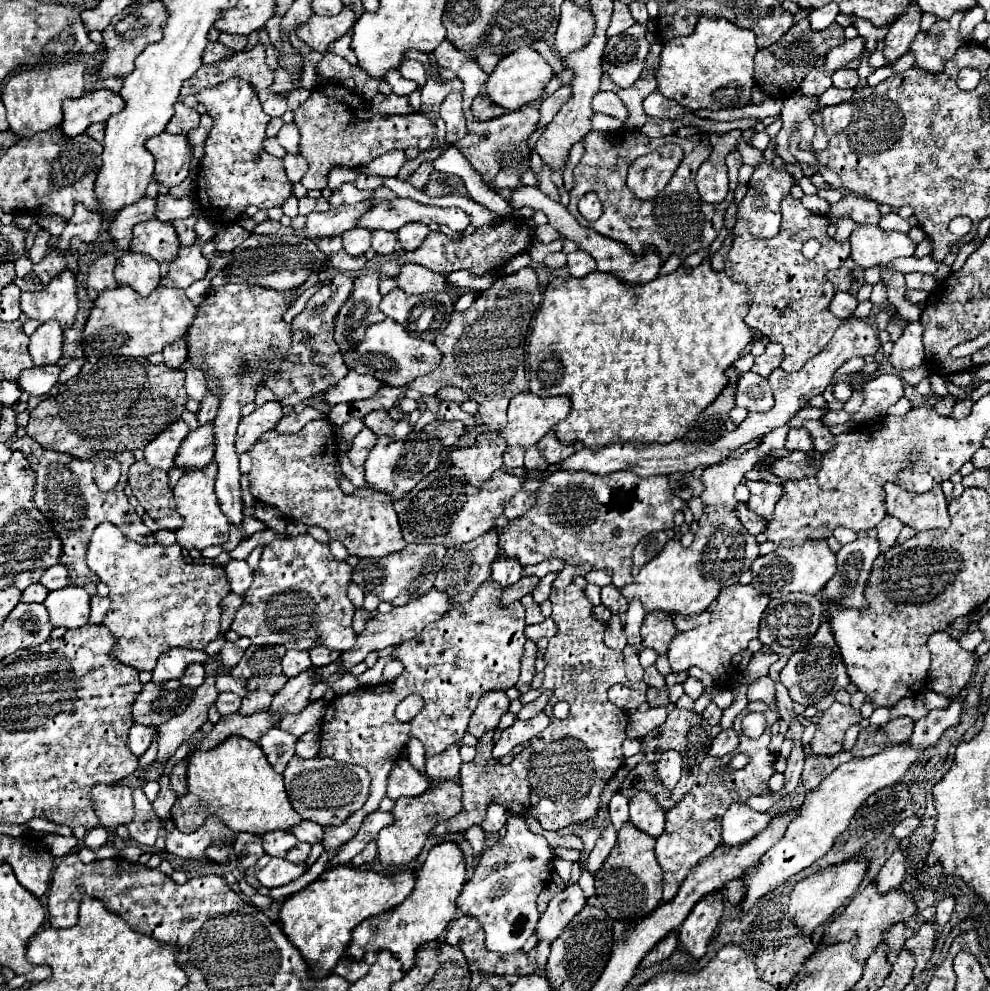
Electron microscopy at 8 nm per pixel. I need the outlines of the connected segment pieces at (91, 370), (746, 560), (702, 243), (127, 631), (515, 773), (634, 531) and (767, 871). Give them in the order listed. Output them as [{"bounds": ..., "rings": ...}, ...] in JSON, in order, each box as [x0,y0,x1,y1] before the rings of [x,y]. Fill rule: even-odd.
[{"bounds":[26,357,186,459],"rings":[[[104,357],[86,359],[78,375],[60,385],[54,397],[48,397],[30,411],[26,433],[44,449],[90,459],[98,451],[134,451],[144,449],[156,435],[180,419],[186,403],[184,371],[152,365],[146,357]]]},{"bounds":[622,449,764,615],"rings":[[[750,449],[740,457],[730,457],[724,463],[704,469],[704,491],[700,495],[704,503],[704,515],[700,519],[694,543],[690,547],[682,547],[677,538],[667,543],[662,553],[658,553],[640,569],[640,573],[634,577],[634,583],[622,589],[622,595],[628,601],[640,599],[646,613],[664,611],[668,615],[692,615],[706,611],[722,587],[738,583],[738,577],[748,571],[752,561],[760,555],[760,549],[756,537],[750,535],[744,525],[740,525],[734,513],[734,489],[744,475],[754,469],[760,457],[764,457],[764,449]]]},{"bounds":[568,131,742,261],"rings":[[[590,131],[582,141],[584,141],[584,157],[574,167],[576,185],[570,193],[570,205],[568,205],[568,211],[578,219],[580,225],[590,227],[618,243],[624,243],[632,251],[632,255],[644,255],[652,247],[662,255],[662,261],[666,261],[670,255],[688,257],[692,253],[696,253],[700,249],[708,249],[712,245],[712,241],[718,237],[718,233],[724,225],[726,207],[734,199],[734,189],[738,185],[738,169],[742,167],[742,157],[736,149],[726,155],[726,167],[728,167],[728,179],[730,179],[728,197],[722,203],[704,201],[704,205],[702,205],[694,179],[696,179],[698,167],[708,159],[708,155],[712,151],[712,145],[710,145],[710,139],[706,133],[698,133],[692,137],[668,135],[668,137],[660,137],[660,139],[650,139],[650,137],[644,137],[640,131],[618,131],[616,137],[614,137],[614,133],[606,133],[606,131]],[[666,143],[680,145],[684,149],[684,159],[678,165],[678,171],[674,173],[670,183],[660,191],[660,195],[656,195],[654,199],[648,199],[648,201],[640,201],[626,187],[628,169],[636,157],[642,157],[644,153],[650,153]],[[588,191],[598,193],[602,199],[604,213],[598,221],[586,221],[580,215],[580,211],[572,211],[572,205],[576,205],[578,199]]]},{"bounds":[88,523,230,671],"rings":[[[102,523],[96,527],[88,555],[88,567],[110,587],[110,609],[104,617],[104,625],[110,629],[116,645],[112,657],[120,663],[134,667],[138,671],[152,671],[162,653],[184,647],[184,649],[204,649],[220,633],[220,601],[230,593],[230,585],[222,567],[216,565],[192,565],[182,557],[179,544],[164,547],[158,543],[146,547],[126,539],[120,529],[112,523]]]},{"bounds":[446,731,532,833],"rings":[[[488,731],[476,745],[476,757],[470,763],[464,763],[460,769],[460,787],[462,787],[462,811],[452,817],[446,825],[448,833],[464,833],[472,825],[480,825],[484,821],[484,811],[490,803],[504,805],[510,813],[526,813],[530,809],[530,787],[528,787],[528,771],[530,771],[530,755],[532,749],[523,749],[508,765],[502,765],[492,759],[494,747],[494,731]]]},{"bounds":[500,471,684,573],"rings":[[[556,471],[544,479],[558,481],[540,489],[536,505],[500,531],[500,549],[520,561],[522,567],[558,557],[568,565],[590,563],[594,569],[630,573],[632,549],[652,531],[670,529],[672,517],[684,507],[668,487],[668,477],[638,477],[632,471],[594,475],[588,471]]]},{"bounds":[740,745,922,913],"rings":[[[894,745],[892,749],[884,749],[874,757],[852,759],[852,761],[840,765],[838,769],[834,769],[814,791],[810,791],[806,795],[806,799],[800,807],[800,813],[788,823],[784,837],[762,855],[760,865],[746,869],[744,875],[740,877],[746,887],[744,899],[740,903],[742,911],[748,913],[760,897],[768,895],[770,891],[774,891],[776,887],[786,883],[790,877],[798,875],[800,871],[810,867],[814,861],[824,857],[828,853],[828,849],[832,849],[836,837],[848,829],[858,807],[878,789],[896,783],[908,771],[908,767],[920,757],[920,753],[922,751],[918,751],[914,747]]]}]

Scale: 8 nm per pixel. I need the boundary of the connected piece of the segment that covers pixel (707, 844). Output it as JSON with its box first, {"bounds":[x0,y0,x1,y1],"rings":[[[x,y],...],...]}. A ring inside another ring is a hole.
{"bounds":[656,731,776,903],"rings":[[[766,731],[760,739],[750,741],[750,763],[744,769],[730,771],[722,779],[708,779],[708,773],[713,769],[721,769],[727,766],[729,761],[735,756],[734,753],[725,755],[720,759],[706,756],[700,764],[698,779],[688,795],[682,797],[682,801],[666,813],[666,829],[664,833],[656,839],[656,857],[658,863],[664,871],[664,903],[672,901],[674,895],[680,889],[680,883],[686,879],[688,871],[704,857],[708,857],[720,843],[722,843],[722,813],[732,805],[732,803],[746,803],[750,795],[762,795],[768,793],[768,779],[776,773],[774,763],[776,755],[768,749],[770,733]]]}

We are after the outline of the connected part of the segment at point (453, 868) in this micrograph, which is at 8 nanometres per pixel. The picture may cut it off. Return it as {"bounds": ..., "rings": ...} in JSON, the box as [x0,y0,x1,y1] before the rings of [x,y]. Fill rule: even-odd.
{"bounds":[348,841,466,971],"rings":[[[444,841],[440,845],[434,845],[422,863],[422,867],[416,871],[416,885],[414,891],[406,897],[404,903],[398,907],[378,913],[374,917],[364,919],[354,931],[352,941],[348,945],[348,957],[352,961],[362,961],[362,951],[392,951],[392,955],[402,963],[404,971],[410,971],[414,967],[416,949],[424,943],[430,943],[438,939],[448,923],[456,917],[456,897],[460,895],[460,889],[466,883],[466,869],[464,869],[464,855],[458,849],[456,843]]]}

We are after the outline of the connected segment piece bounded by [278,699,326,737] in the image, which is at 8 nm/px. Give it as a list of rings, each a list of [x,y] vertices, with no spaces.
[[[324,699],[314,701],[314,703],[310,703],[304,711],[300,711],[300,713],[296,713],[296,715],[284,717],[284,719],[278,723],[278,727],[284,729],[284,731],[288,731],[288,733],[292,733],[294,737],[302,737],[306,731],[318,727],[320,719],[324,717],[324,709],[326,709],[326,701],[324,701]]]

